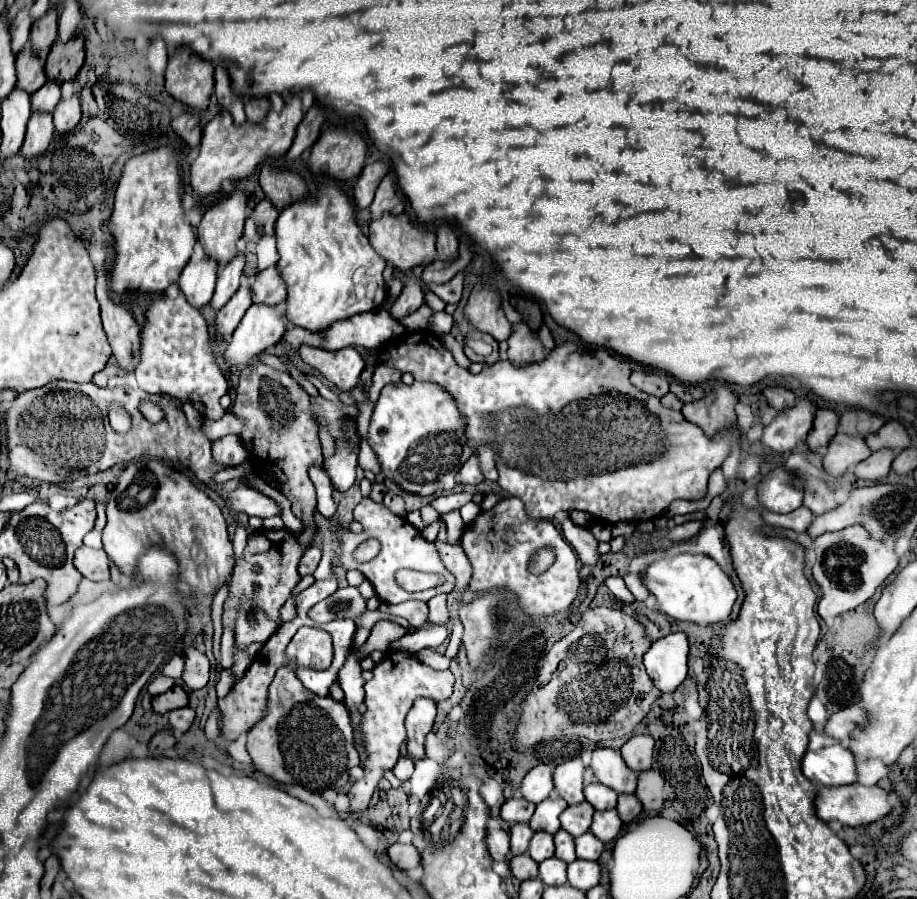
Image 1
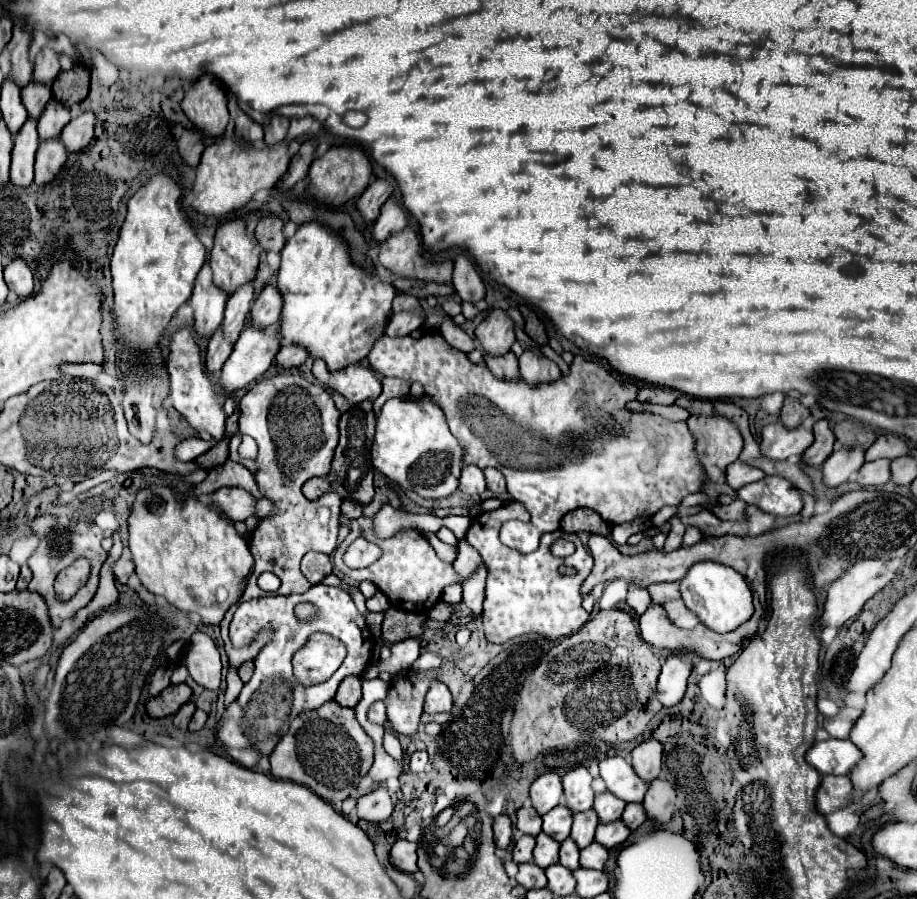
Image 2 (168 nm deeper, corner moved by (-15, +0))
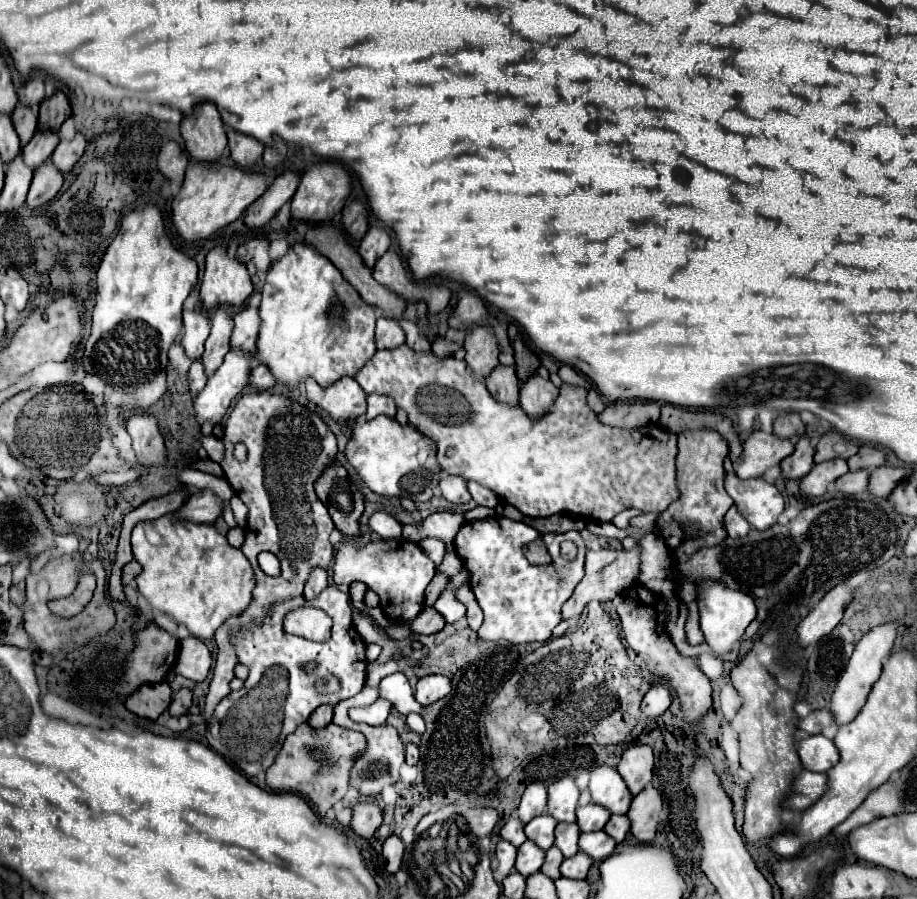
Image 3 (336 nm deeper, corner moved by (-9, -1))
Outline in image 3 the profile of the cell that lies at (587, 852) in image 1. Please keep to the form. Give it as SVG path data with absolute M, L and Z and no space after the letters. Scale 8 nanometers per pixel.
M578 852L576 856L572 856L572 858L568 858L568 860L562 862L562 866L560 866L560 874L562 874L564 878L584 880L586 874L588 874L588 870L590 870L590 866L592 866L592 860L590 860L586 854Z

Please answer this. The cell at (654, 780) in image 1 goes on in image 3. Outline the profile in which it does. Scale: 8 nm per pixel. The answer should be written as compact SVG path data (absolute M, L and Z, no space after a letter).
M646 786L638 796L632 798L626 816L630 820L630 832L638 842L648 844L654 840L660 810L662 810L662 796L654 786Z

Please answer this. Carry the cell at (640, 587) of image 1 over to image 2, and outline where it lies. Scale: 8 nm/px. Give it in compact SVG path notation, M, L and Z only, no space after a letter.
M656 583L656 585L650 585L648 591L650 591L654 603L664 603L664 601L668 601L668 599L680 597L680 593L678 593L678 583Z

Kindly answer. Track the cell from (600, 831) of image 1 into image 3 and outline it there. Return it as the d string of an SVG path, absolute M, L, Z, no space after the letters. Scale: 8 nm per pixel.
M588 832L588 834L580 834L578 840L578 848L580 852L584 852L586 856L590 856L594 862L602 862L604 858L608 858L614 848L616 842L606 834L606 832Z

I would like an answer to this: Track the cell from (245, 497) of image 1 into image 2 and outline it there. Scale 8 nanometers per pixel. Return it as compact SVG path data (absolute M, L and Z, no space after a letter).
M222 487L214 491L212 503L232 521L246 521L248 517L256 515L256 497L240 487Z

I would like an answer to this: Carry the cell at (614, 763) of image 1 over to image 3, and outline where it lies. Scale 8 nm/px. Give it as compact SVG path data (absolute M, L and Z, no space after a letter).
M610 766L594 768L590 772L588 790L590 790L592 802L610 810L610 814L626 814L630 808L632 794L626 788L622 776L616 772L616 768L610 768Z

